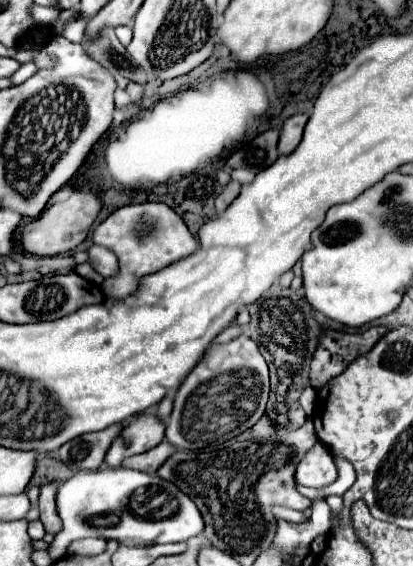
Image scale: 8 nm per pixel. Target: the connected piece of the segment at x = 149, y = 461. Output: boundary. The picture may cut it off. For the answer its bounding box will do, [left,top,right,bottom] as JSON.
[123,441,177,475]

